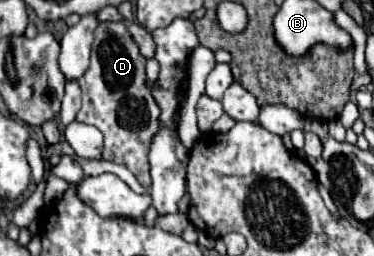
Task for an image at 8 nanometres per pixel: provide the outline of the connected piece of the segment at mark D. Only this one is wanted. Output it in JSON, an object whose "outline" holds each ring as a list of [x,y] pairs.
{"outline":[[[103,22],[95,30],[91,48],[91,64],[79,78],[83,104],[77,114],[79,122],[93,124],[103,134],[103,160],[127,166],[143,188],[151,186],[149,176],[149,144],[159,128],[159,108],[147,90],[145,58],[137,50],[123,22]]]}

